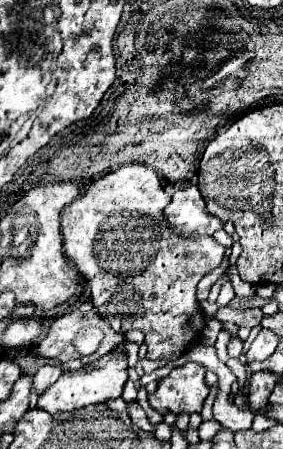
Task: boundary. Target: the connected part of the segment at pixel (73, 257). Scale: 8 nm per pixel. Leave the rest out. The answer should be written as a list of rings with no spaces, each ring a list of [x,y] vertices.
[[[129,163],[93,181],[89,189],[61,213],[65,255],[87,279],[93,307],[103,313],[103,317],[107,317],[107,323],[115,331],[143,331],[147,345],[145,357],[153,361],[177,361],[195,343],[201,341],[207,323],[195,295],[197,283],[221,263],[225,253],[225,247],[219,245],[213,237],[171,235],[163,221],[163,209],[169,205],[169,201],[171,197],[161,187],[153,167]]]

